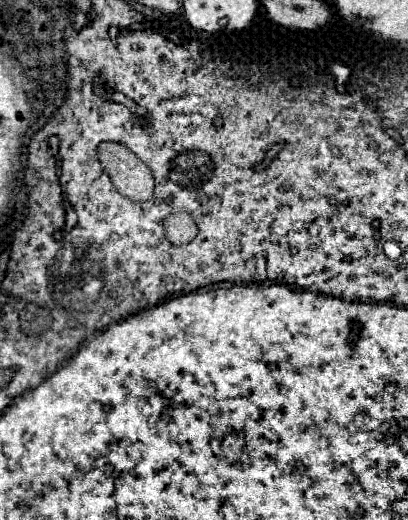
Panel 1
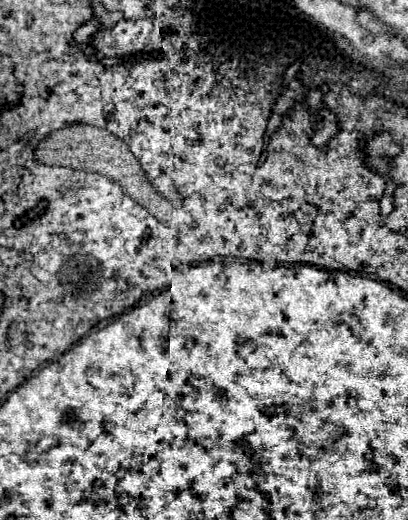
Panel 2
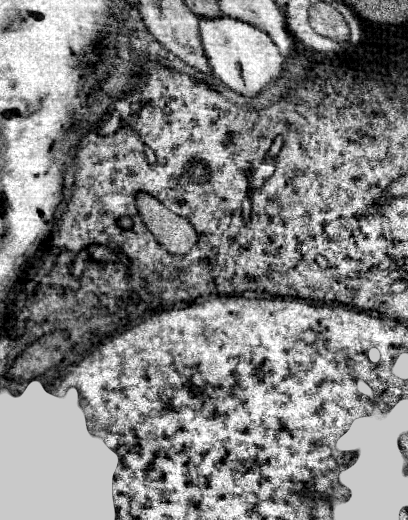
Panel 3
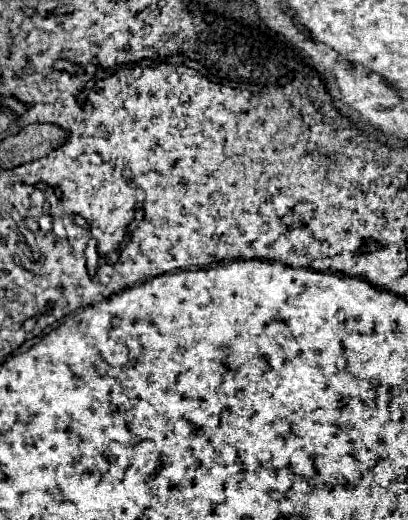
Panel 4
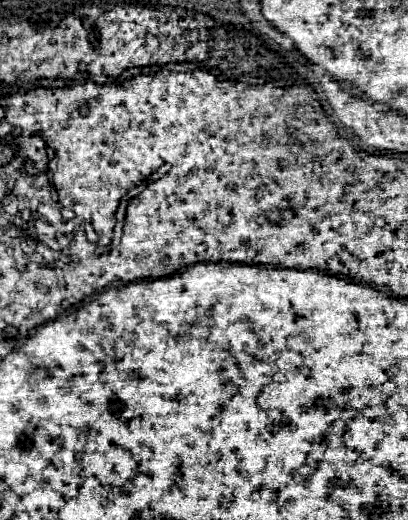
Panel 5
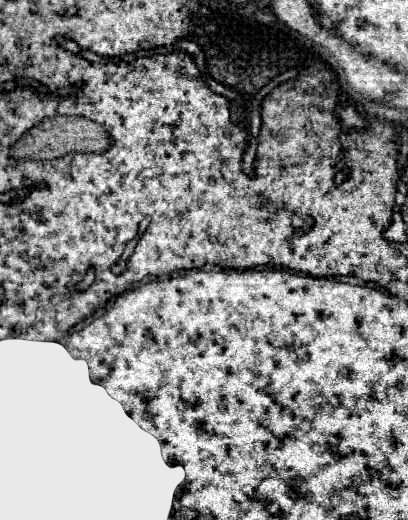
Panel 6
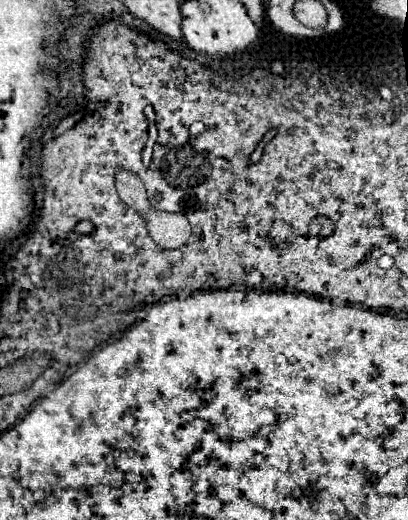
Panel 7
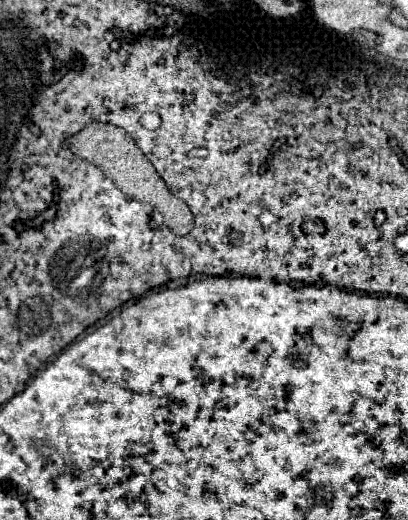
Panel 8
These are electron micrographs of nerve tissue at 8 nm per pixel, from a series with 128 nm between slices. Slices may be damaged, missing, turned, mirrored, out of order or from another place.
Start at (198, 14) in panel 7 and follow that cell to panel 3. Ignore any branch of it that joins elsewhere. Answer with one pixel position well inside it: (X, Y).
(243, 57)

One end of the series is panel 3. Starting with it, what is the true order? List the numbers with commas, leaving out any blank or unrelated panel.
3, 7, 1, 8, 2, 6, 4, 5

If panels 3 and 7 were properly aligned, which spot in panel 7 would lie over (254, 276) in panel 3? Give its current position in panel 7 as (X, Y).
(246, 273)

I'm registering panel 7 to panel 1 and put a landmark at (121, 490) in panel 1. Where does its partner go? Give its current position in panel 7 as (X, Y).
(129, 493)

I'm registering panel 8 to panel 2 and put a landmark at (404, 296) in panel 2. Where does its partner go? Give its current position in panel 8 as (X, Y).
(404, 306)

